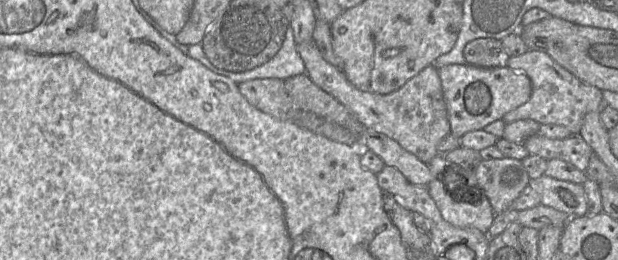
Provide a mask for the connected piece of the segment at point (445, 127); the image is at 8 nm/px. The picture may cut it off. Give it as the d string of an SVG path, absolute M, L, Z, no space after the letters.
M314 41L296 44L306 74L324 91L344 104L365 128L383 133L397 141L405 150L429 164L439 154L440 141L451 133L447 105L438 68L429 65L389 94L370 93L355 87L344 72L324 59Z

